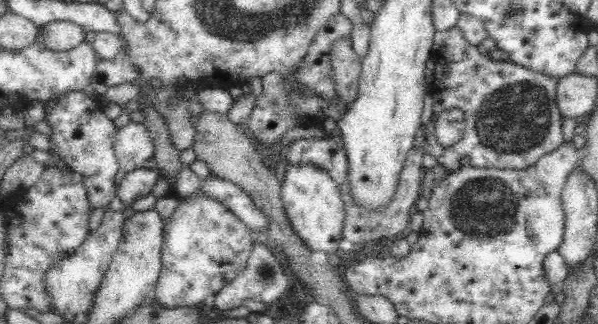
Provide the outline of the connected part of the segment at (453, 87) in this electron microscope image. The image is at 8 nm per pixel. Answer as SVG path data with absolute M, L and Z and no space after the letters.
M457 25L436 31L433 38L433 112L438 114L450 107L460 109L465 115L465 131L462 138L448 148L438 144L434 134L429 134L422 144L425 154L435 156L447 171L466 164L521 169L534 164L543 154L562 144L563 116L555 101L558 78L480 54L477 46L466 40Z

